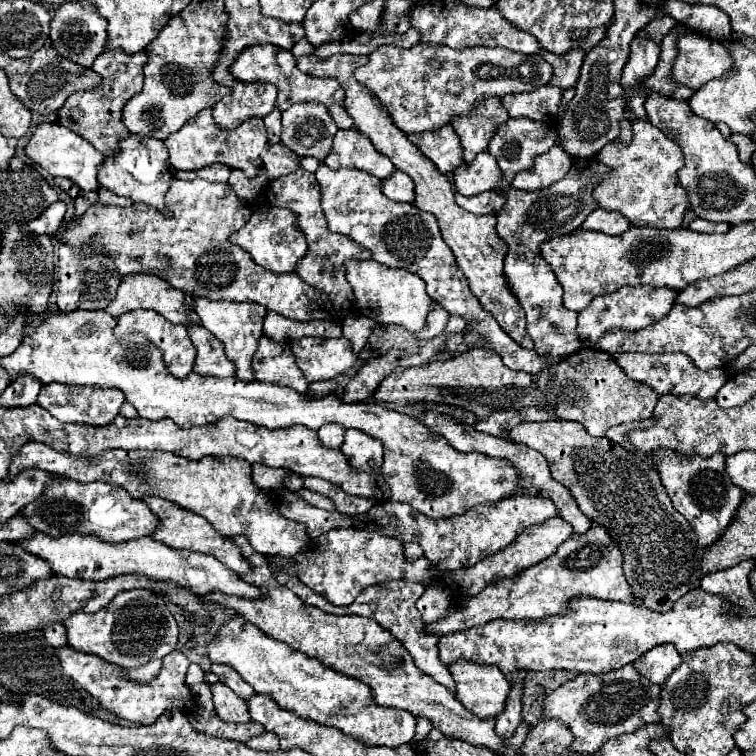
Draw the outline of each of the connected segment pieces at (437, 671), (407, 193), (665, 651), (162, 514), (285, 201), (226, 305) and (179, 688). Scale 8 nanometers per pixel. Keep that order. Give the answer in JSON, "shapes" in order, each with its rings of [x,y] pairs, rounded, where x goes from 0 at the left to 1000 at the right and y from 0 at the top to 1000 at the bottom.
{"shapes":[[[[365,735],[365,738],[360,741],[360,749],[357,749],[357,751],[360,751],[365,767],[368,767],[370,772],[381,775],[389,786],[394,786],[397,794],[402,794],[405,799],[421,802],[423,807],[429,807],[429,810],[434,810],[434,812],[471,812],[471,815],[484,815],[484,817],[497,820],[505,831],[511,831],[513,836],[519,836],[519,841],[526,844],[526,847],[534,852],[534,857],[545,865],[545,870],[548,870],[548,876],[550,876],[550,881],[553,881],[556,886],[561,886],[561,889],[563,889],[571,899],[577,899],[579,905],[590,907],[598,918],[603,915],[601,897],[598,897],[595,886],[579,873],[579,844],[571,841],[571,839],[563,839],[563,833],[561,833],[563,828],[561,828],[558,815],[556,815],[556,810],[553,810],[553,804],[550,804],[550,794],[561,786],[561,775],[558,775],[558,772],[534,770],[534,767],[521,767],[521,770],[511,770],[511,772],[495,772],[495,775],[489,775],[489,778],[481,778],[466,799],[460,799],[460,802],[442,802],[439,796],[431,796],[431,791],[426,791],[426,786],[410,780],[410,778],[407,778],[402,770],[397,770],[392,762],[378,762],[378,757],[376,757],[373,751],[368,751],[370,746],[378,746],[378,741],[381,741],[381,738]]],[[[524,225],[516,235],[511,235],[505,241],[505,254],[516,262],[516,265],[526,265],[526,267],[548,267],[548,241],[542,241],[542,235]]],[[[884,852],[884,854],[868,854],[865,860],[857,860],[849,868],[849,878],[852,878],[854,889],[849,889],[849,878],[839,878],[839,881],[860,902],[876,905],[889,892],[889,886],[899,881],[899,876],[902,876],[899,862]]],[[[193,656],[193,659],[188,659],[188,661],[198,669],[198,675],[201,675],[201,677],[212,685],[212,690],[214,690],[212,701],[201,709],[204,714],[217,717],[217,720],[222,720],[225,725],[233,725],[233,728],[246,725],[246,728],[257,728],[257,730],[280,733],[280,735],[288,738],[296,749],[304,749],[304,751],[307,751],[310,757],[315,757],[315,759],[331,757],[331,743],[328,743],[328,738],[320,738],[320,730],[315,728],[315,720],[307,717],[307,714],[299,712],[299,709],[291,709],[288,701],[283,701],[283,696],[278,696],[278,690],[272,690],[272,685],[267,685],[267,683],[262,683],[262,680],[257,680],[257,677],[241,675],[241,672],[230,669],[228,664],[217,661],[217,659]]],[[[399,222],[389,225],[389,230],[376,230],[373,235],[365,235],[362,241],[357,241],[357,246],[352,251],[352,262],[354,262],[354,267],[360,272],[370,272],[370,275],[381,275],[381,278],[392,280],[394,299],[405,310],[407,333],[394,347],[392,362],[407,378],[429,386],[447,413],[452,413],[452,415],[468,413],[471,399],[468,399],[468,386],[463,386],[463,376],[460,376],[458,362],[455,362],[458,360],[455,347],[458,344],[489,344],[492,336],[489,336],[489,331],[474,325],[468,317],[463,317],[463,315],[458,315],[452,310],[442,310],[442,307],[434,304],[426,275],[423,275],[423,246],[421,246],[415,230],[405,228]]],[[[257,394],[257,410],[265,418],[267,429],[296,452],[299,471],[312,481],[312,500],[320,505],[336,505],[336,487],[331,484],[331,474],[336,474],[336,463],[341,460],[341,447],[347,444],[347,426],[354,415],[354,407],[347,402],[331,402],[331,399],[278,399],[272,394]]],[[[93,854],[74,860],[74,865],[79,870],[85,889],[93,897],[98,897],[111,913],[116,913],[124,923],[130,923],[135,937],[148,939],[153,947],[164,952],[172,952],[177,958],[204,958],[206,950],[230,937],[246,944],[257,939],[257,923],[251,910],[246,907],[246,884],[251,881],[251,873],[241,862],[225,862],[214,873],[214,886],[209,889],[209,897],[204,897],[204,902],[172,902],[169,897],[161,897],[161,892],[156,892],[159,881],[146,878],[124,865],[103,862]]]]}

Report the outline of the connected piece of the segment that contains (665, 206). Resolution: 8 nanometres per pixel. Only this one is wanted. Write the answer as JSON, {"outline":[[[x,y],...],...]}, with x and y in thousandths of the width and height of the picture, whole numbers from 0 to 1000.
{"outline":[[[857,159],[836,161],[836,185],[831,190],[810,185],[794,204],[791,214],[804,222],[804,228],[791,230],[791,243],[786,246],[786,265],[791,275],[820,280],[839,299],[868,299],[868,302],[899,302],[905,280],[910,278],[907,254],[897,246],[897,225],[905,220],[905,204],[876,172],[860,167]]]}

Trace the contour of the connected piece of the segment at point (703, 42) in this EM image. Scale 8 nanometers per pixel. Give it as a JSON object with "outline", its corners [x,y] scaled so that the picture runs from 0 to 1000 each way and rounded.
{"outline":[[[918,42],[897,45],[894,56],[897,71],[886,95],[886,103],[894,111],[923,119],[934,108],[955,103],[971,85],[968,71],[960,69],[960,61],[955,56],[929,50]]]}

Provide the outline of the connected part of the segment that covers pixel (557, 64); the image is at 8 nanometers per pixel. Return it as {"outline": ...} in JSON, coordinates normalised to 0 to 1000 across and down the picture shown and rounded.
{"outline":[[[759,63],[754,71],[746,71],[746,74],[730,71],[725,66],[717,66],[714,71],[733,90],[733,98],[730,98],[730,106],[728,106],[730,114],[738,114],[741,119],[751,119],[751,116],[762,114],[765,98],[767,98],[767,90],[770,90],[770,79],[772,79],[770,63]]]}

